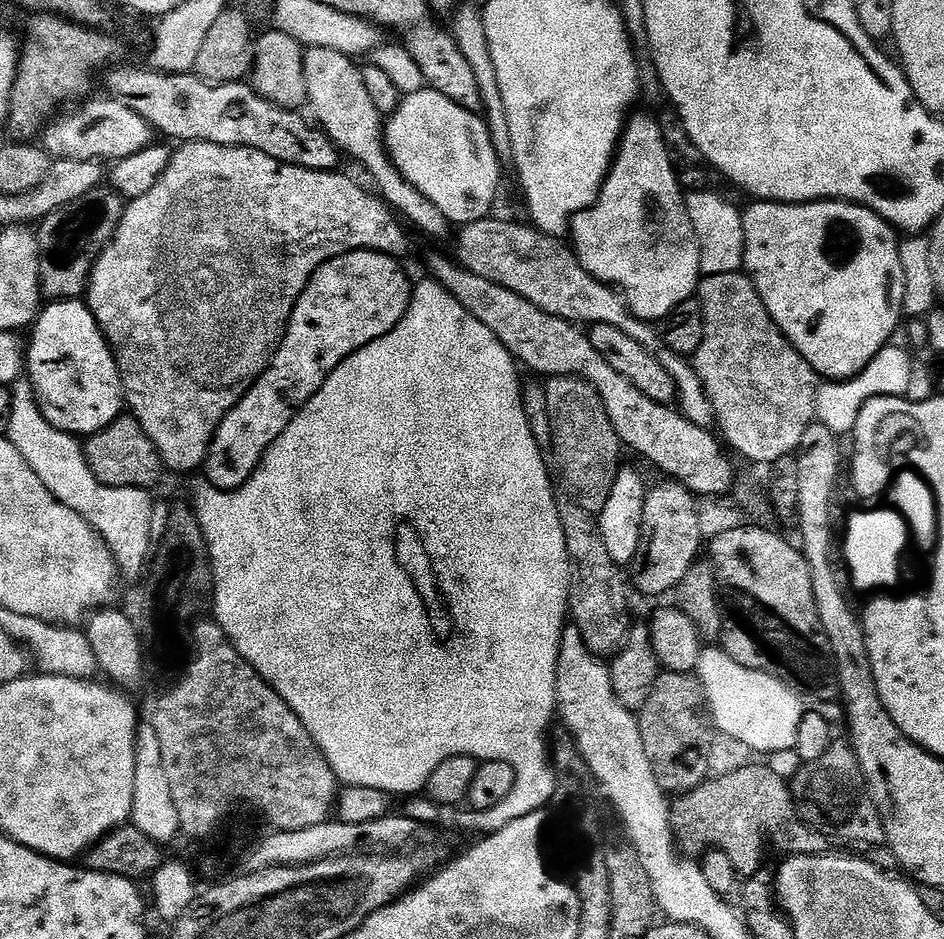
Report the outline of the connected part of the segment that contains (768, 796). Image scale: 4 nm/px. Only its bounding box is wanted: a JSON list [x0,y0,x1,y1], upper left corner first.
[671,764,821,878]

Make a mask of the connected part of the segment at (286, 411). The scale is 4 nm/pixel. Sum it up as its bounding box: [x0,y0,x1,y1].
[206,252,413,492]

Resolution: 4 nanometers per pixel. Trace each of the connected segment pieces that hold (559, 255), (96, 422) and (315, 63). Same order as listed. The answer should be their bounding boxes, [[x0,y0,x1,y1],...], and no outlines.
[[455,218,658,349],[26,300,125,438],[305,51,450,240]]

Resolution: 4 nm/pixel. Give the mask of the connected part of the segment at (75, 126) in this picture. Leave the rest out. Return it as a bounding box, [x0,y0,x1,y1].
[42,99,154,163]

